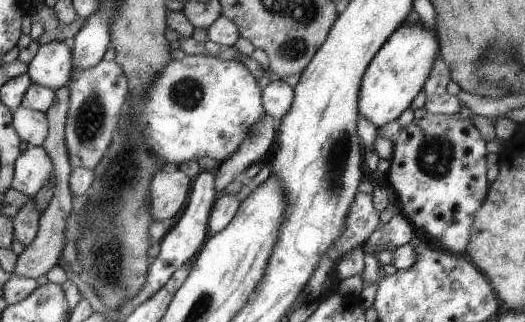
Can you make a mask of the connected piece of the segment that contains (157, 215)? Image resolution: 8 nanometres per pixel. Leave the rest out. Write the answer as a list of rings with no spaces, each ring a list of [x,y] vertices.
[[[178,167],[162,169],[149,183],[149,214],[153,221],[170,219],[184,205],[191,190],[191,178]]]

